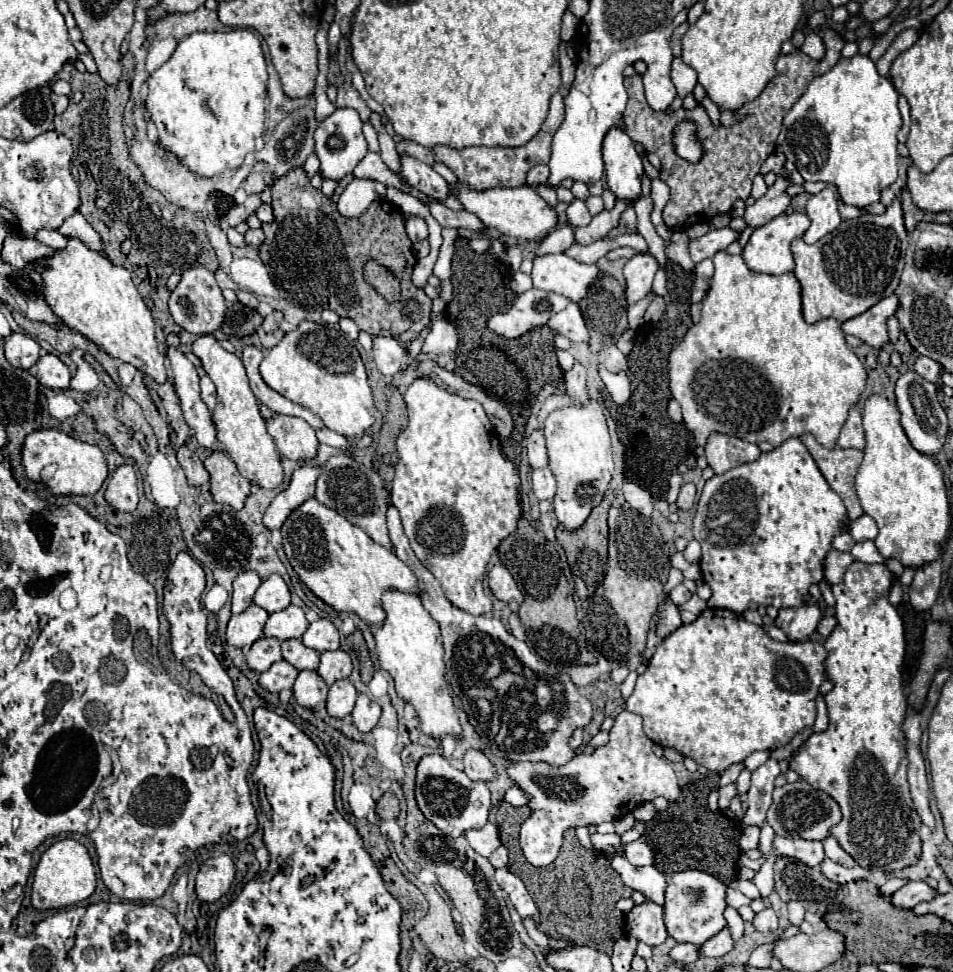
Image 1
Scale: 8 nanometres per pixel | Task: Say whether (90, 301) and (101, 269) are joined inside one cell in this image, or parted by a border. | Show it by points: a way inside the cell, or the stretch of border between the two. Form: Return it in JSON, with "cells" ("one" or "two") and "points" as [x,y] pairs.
{"cells":"one","points":[[90,272]]}

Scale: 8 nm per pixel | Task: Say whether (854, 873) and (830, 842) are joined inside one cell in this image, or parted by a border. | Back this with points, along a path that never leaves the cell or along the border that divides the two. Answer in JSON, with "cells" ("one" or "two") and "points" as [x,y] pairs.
{"cells":"two","points":[[825,858],[829,858],[831,861],[835,861],[835,863],[840,863],[843,867],[851,868],[856,867],[856,865]]}

